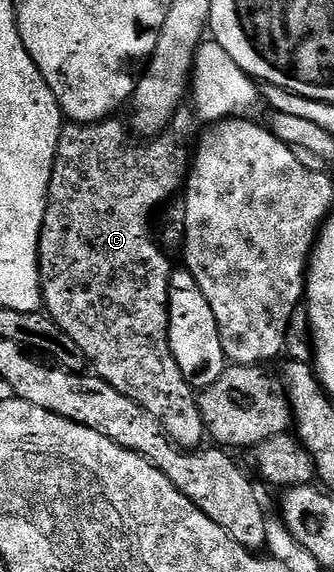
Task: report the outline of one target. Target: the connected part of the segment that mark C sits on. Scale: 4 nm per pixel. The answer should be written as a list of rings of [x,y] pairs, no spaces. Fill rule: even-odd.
[[[112,116],[102,122],[84,122],[82,124],[67,124],[63,127],[63,136],[59,141],[59,154],[55,158],[55,168],[54,174],[51,177],[51,192],[48,195],[48,207],[47,216],[43,221],[43,232],[41,234],[41,240],[39,241],[39,269],[40,274],[43,277],[43,305],[45,307],[46,313],[50,316],[52,320],[58,324],[65,332],[69,332],[69,336],[73,336],[73,340],[77,340],[77,344],[81,344],[81,348],[85,352],[88,363],[93,367],[95,366],[94,373],[100,378],[104,378],[109,384],[113,384],[113,388],[117,388],[123,394],[132,398],[135,402],[141,404],[148,412],[153,416],[157,416],[157,420],[165,428],[167,435],[177,443],[178,446],[182,446],[184,450],[198,450],[204,445],[204,440],[208,437],[209,427],[203,422],[201,408],[199,407],[199,399],[197,397],[196,387],[191,385],[191,382],[187,377],[184,376],[181,368],[175,356],[173,354],[173,348],[169,344],[169,318],[170,318],[170,308],[171,308],[171,276],[173,273],[173,265],[171,266],[171,257],[175,254],[175,249],[182,247],[185,242],[185,223],[188,221],[188,207],[185,205],[184,199],[181,197],[179,199],[179,193],[181,195],[184,193],[185,187],[188,185],[188,179],[193,167],[193,147],[197,142],[197,134],[195,138],[195,126],[190,122],[189,119],[183,118],[184,116],[176,117],[175,121],[171,123],[169,129],[150,139],[150,140],[139,140],[139,143],[134,146],[131,143],[131,138],[133,139],[133,134],[130,129],[127,130],[118,121],[118,117]]]

